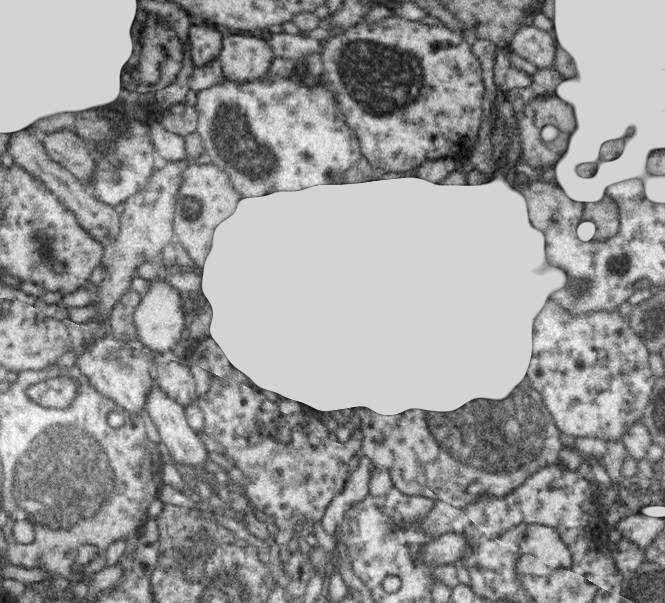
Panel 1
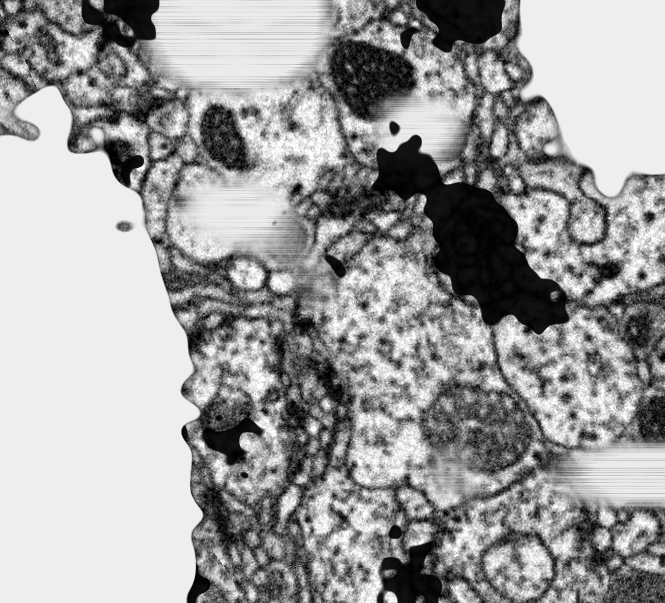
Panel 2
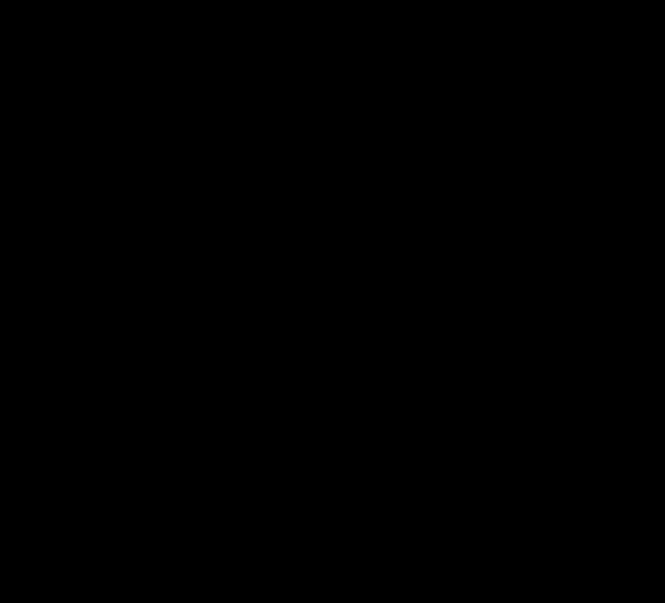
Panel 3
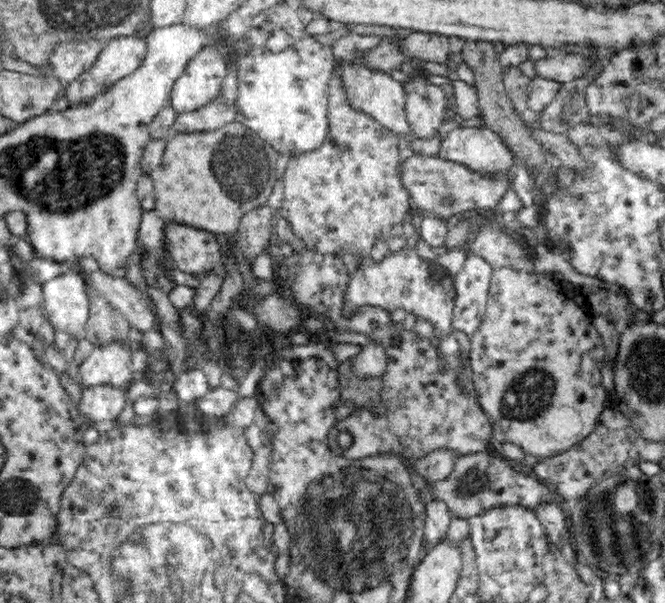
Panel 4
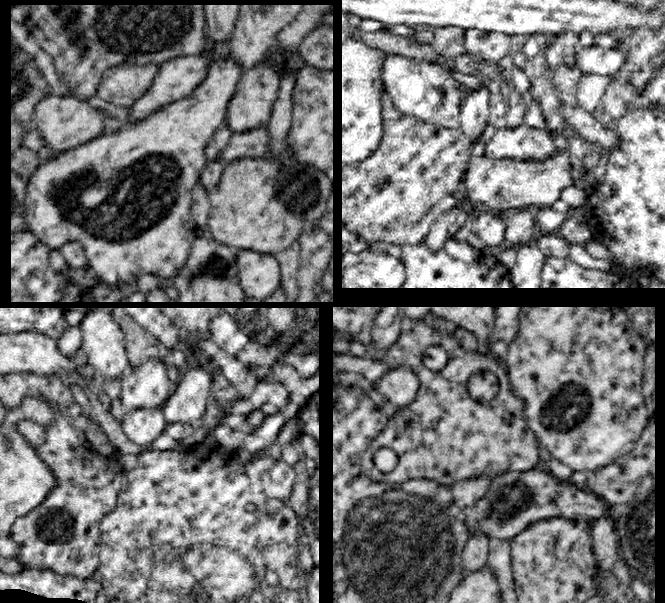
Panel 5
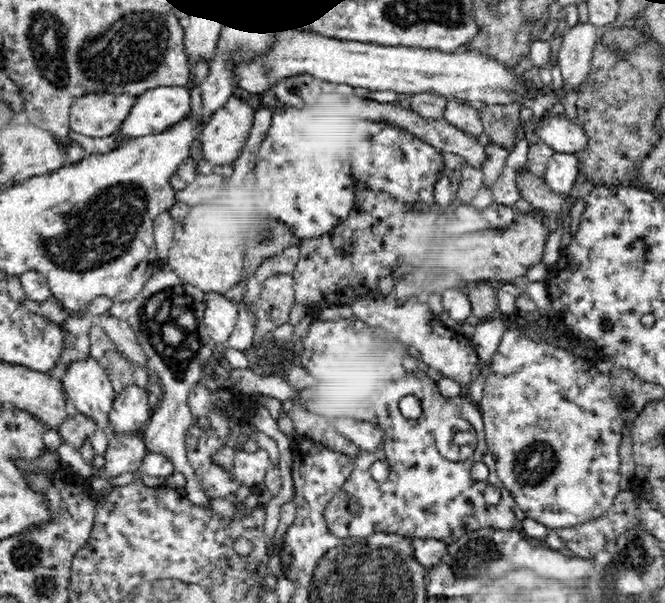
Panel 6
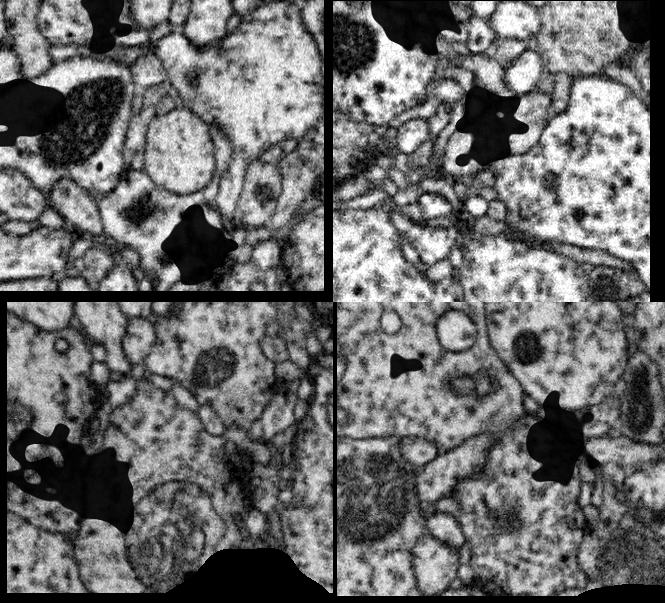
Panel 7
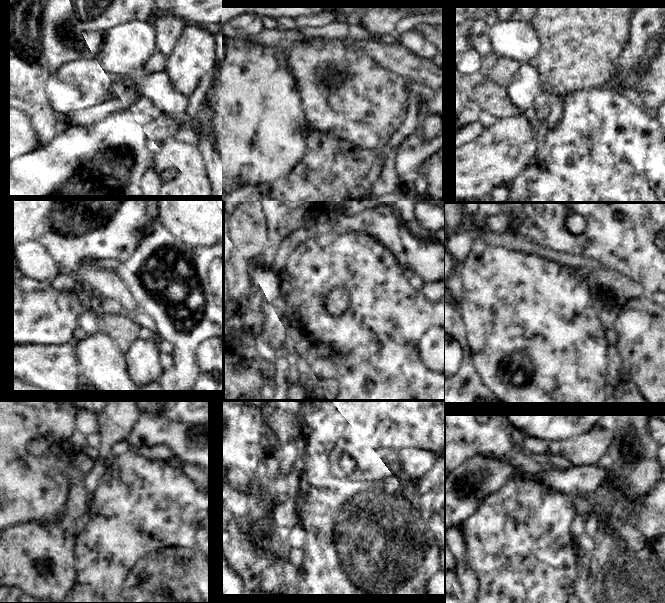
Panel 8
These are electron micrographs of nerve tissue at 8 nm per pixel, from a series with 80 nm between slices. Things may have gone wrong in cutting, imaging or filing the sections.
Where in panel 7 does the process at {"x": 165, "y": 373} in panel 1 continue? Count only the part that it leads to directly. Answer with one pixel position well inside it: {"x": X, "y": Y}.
{"x": 140, "y": 340}

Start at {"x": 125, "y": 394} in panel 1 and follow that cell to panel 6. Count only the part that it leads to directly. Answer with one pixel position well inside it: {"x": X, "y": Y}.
{"x": 14, "y": 385}

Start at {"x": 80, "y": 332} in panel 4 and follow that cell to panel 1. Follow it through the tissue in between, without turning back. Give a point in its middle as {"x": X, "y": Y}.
{"x": 185, "y": 446}

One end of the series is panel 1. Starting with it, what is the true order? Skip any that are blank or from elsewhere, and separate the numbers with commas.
1, 2, 7, 8, 6, 5, 4

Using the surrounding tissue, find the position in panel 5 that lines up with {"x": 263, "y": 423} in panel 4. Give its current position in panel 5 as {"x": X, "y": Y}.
{"x": 300, "y": 445}

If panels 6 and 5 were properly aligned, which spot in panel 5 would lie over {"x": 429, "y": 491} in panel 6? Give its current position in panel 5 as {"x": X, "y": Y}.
{"x": 459, "y": 439}

